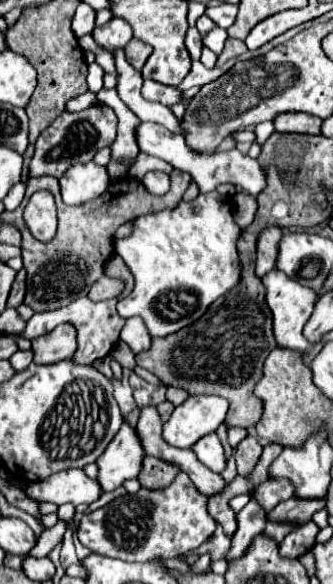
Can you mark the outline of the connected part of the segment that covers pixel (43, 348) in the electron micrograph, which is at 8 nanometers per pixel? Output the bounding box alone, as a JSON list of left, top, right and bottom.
[31,324,77,364]

